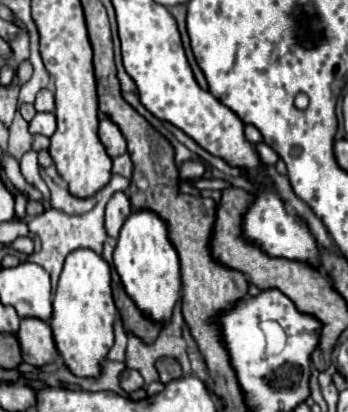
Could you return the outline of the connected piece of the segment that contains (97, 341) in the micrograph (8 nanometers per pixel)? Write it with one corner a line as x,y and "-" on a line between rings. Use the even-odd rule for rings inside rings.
77,249
65,259
53,299
53,317
49,321
53,339
65,367
77,377
99,379
103,375
103,361
113,347
115,303
111,295
111,269
107,261
91,249

